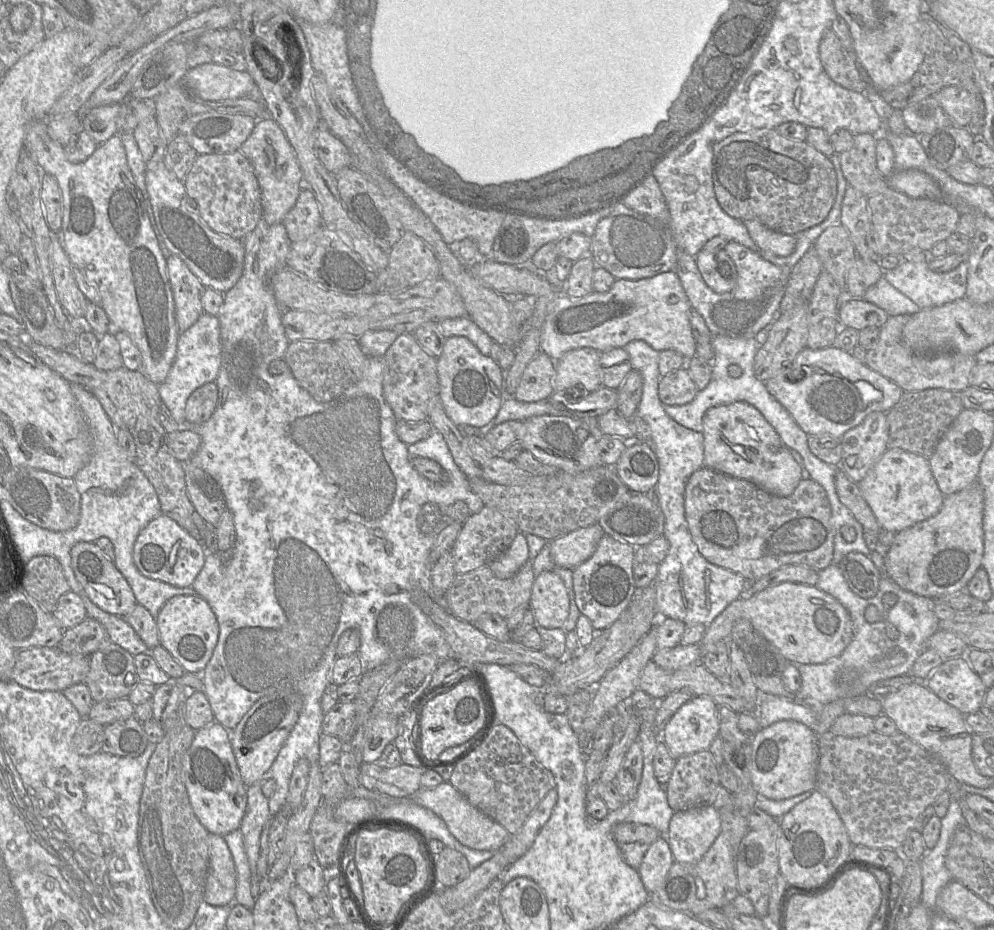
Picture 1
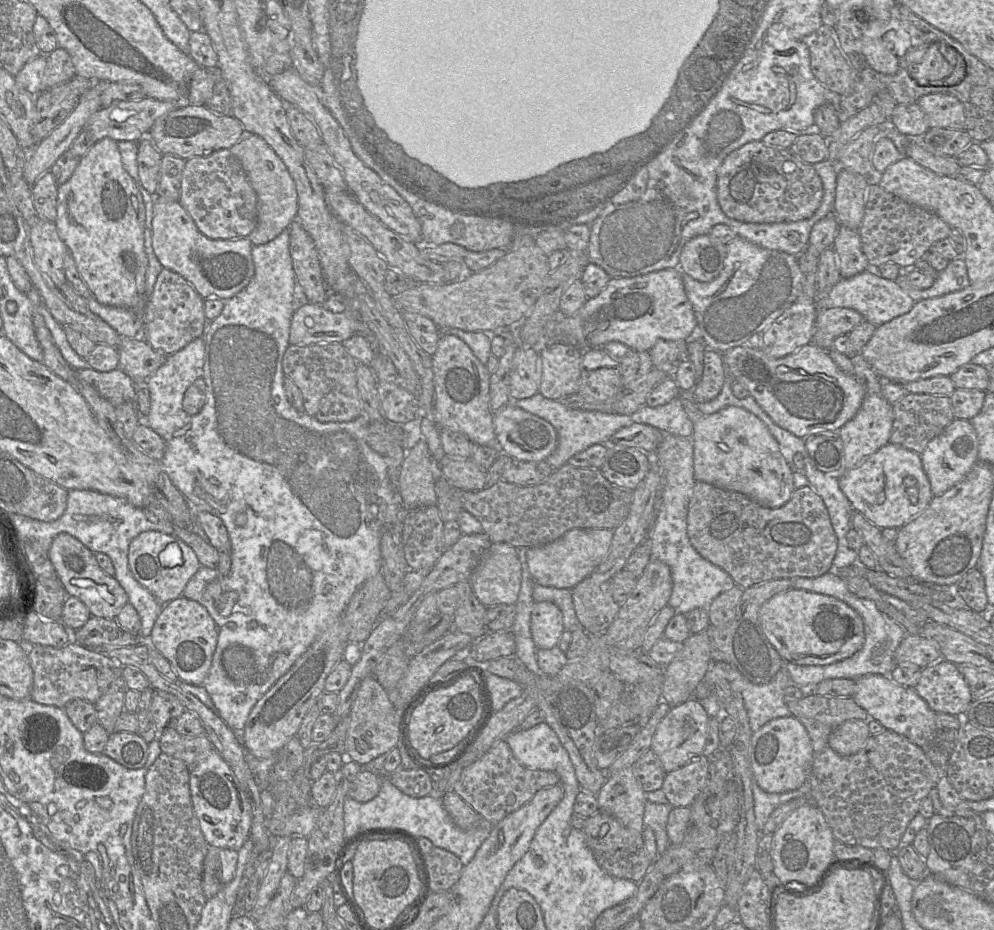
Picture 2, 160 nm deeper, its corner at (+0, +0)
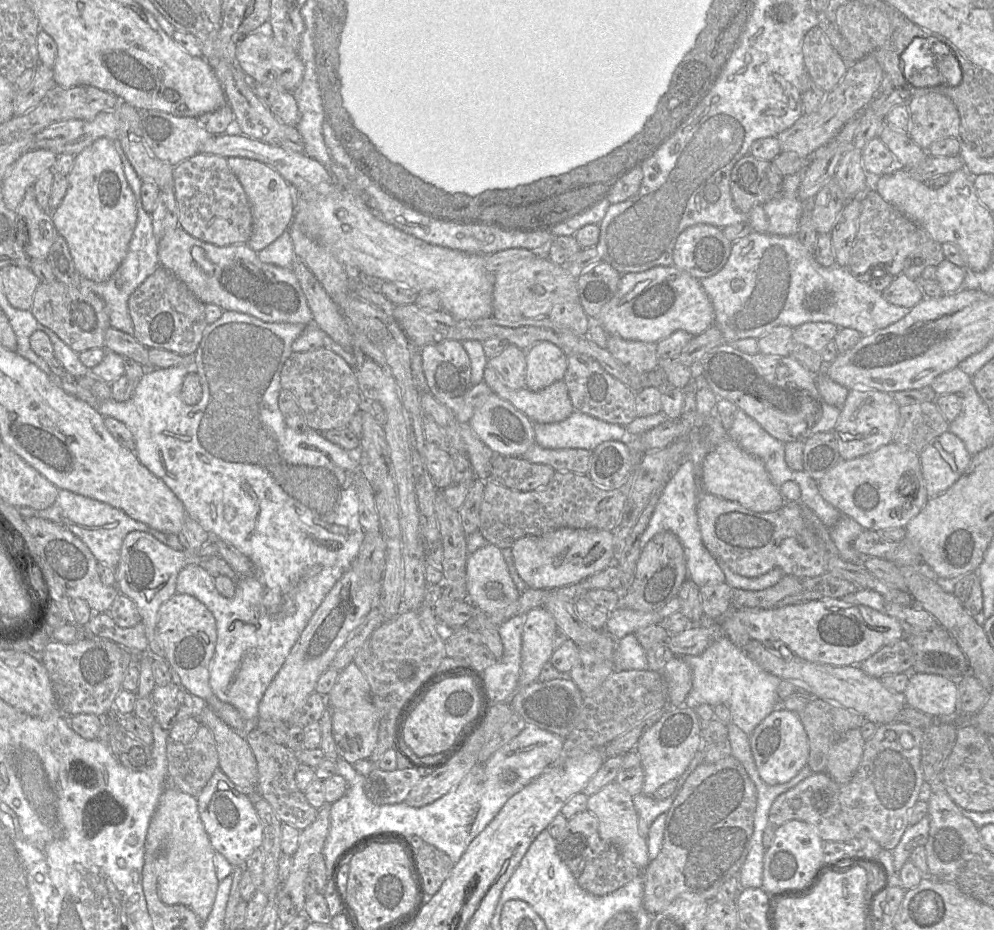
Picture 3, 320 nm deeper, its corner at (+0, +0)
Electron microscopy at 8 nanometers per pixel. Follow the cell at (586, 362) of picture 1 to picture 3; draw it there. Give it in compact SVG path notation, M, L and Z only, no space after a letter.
M540 341L533 344L528 349L522 349L526 352L526 387L531 391L539 391L551 385L555 381L563 380L567 369L567 355L556 345L549 341Z

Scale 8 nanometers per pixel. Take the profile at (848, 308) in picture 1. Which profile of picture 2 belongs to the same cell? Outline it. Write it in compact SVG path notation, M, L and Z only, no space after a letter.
M852 308L819 309L811 343L825 350L832 349L836 337L848 334L863 321L863 316Z

